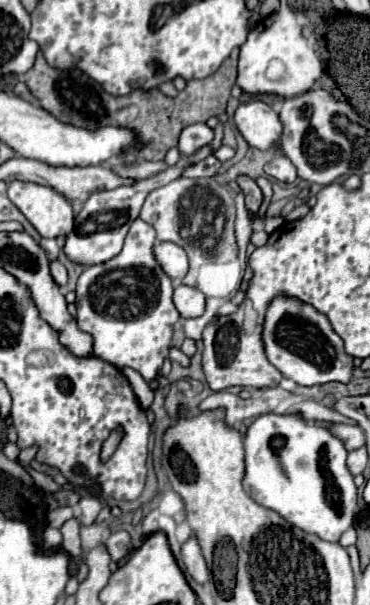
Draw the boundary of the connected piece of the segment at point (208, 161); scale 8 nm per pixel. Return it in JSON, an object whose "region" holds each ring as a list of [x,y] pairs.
{"region":[[[212,154],[197,164],[187,167],[182,175],[190,178],[210,177],[218,173],[222,163]]]}

